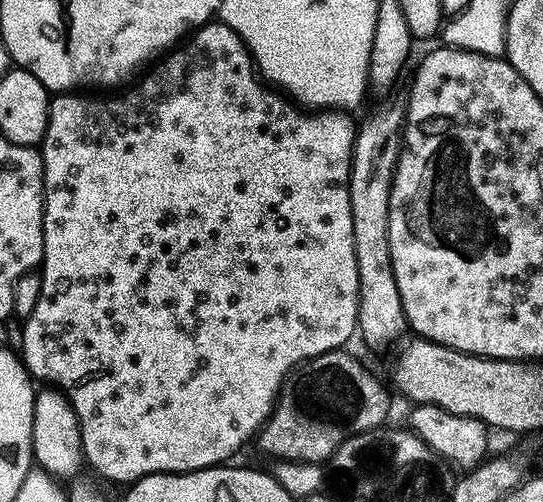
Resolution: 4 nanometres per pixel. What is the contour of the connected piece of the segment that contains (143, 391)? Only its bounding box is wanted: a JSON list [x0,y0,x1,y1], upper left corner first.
[20,22,362,486]

